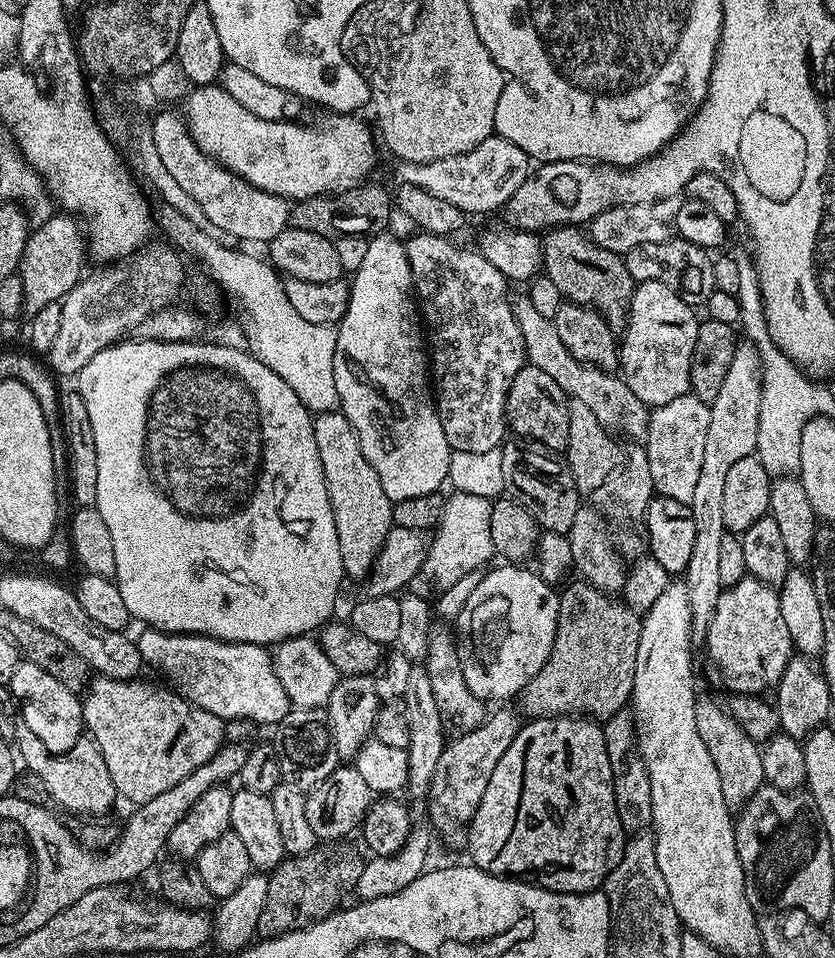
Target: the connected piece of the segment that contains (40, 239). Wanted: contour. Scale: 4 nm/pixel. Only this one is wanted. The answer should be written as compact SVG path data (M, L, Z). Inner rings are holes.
M53 214L42 226L31 229L26 250L22 250L18 274L22 278L24 312L29 317L38 314L42 306L50 306L64 299L85 275L86 232L81 221L71 214Z

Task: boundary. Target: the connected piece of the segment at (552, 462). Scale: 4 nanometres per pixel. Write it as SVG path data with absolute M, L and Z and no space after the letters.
M516 438L509 439L500 448L500 453L507 491L514 494L514 499L526 506L526 510L530 510L544 532L567 534L570 526L574 526L574 514L578 514L582 507L582 494L576 488L576 479L567 463L549 454L543 447L525 446Z

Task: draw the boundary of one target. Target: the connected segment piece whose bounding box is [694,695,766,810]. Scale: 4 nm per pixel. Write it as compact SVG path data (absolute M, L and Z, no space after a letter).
M701 695L696 702L694 722L698 722L698 734L710 750L710 758L714 758L714 767L718 770L718 782L722 782L722 798L726 798L726 806L730 810L743 808L758 789L765 787L766 781L762 770L761 745L752 740L727 707L710 697Z

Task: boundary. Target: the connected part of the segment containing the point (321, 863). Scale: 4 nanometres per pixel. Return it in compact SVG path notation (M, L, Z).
M324 846L319 850L308 852L304 856L285 858L276 868L271 869L266 886L266 906L262 906L262 915L258 918L258 926L256 927L256 931L261 937L281 936L287 932L305 928L313 920L322 919L326 914L324 904L334 903L336 891L343 884L351 885L358 879L365 861L354 849L340 847L344 846Z

